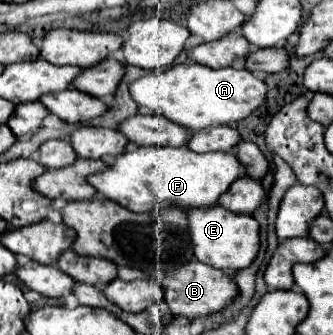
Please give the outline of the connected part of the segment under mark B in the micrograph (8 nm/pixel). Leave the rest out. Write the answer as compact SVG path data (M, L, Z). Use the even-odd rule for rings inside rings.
M198 261L196 263L184 263L178 269L164 273L162 289L164 289L164 299L166 299L172 315L184 315L188 319L224 309L226 305L232 303L232 299L238 293L230 275L226 275L220 269L206 267L204 263L198 263Z

